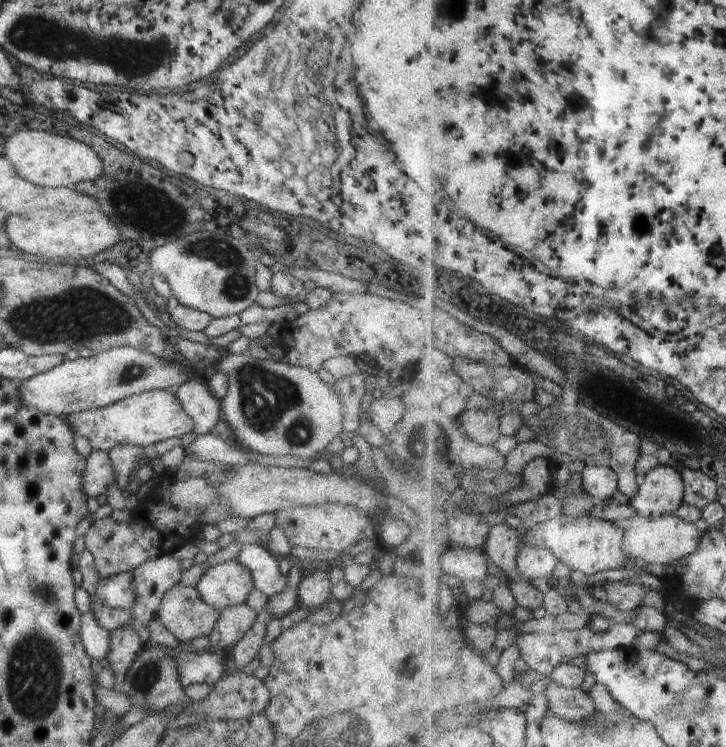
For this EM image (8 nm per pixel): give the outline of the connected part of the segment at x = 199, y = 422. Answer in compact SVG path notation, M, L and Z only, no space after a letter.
M194 378L173 390L182 410L192 420L192 432L198 435L209 433L222 419L221 406L217 397L209 390L202 378Z

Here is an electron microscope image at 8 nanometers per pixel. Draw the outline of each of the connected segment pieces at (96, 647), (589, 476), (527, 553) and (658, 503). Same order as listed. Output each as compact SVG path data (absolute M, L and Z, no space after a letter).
M92 611L88 614L81 614L80 621L80 640L86 650L86 654L91 659L96 658L100 661L108 656L108 650L110 650L110 634L108 630L104 630L96 616L92 614Z
M586 465L583 476L585 489L597 503L614 500L614 494L619 490L619 476L614 468Z
M523 544L518 558L518 570L522 578L529 581L542 577L549 579L560 561L555 552L546 546Z
M658 466L646 475L640 494L630 504L641 517L650 519L673 515L680 510L686 496L682 473L671 466Z

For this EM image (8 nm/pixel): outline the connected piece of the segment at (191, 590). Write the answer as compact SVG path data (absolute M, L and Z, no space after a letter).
M176 583L162 597L156 617L181 643L209 636L219 619L219 611L208 606L196 588Z

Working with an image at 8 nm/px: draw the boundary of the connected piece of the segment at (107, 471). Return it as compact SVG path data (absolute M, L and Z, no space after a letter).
M92 450L86 459L82 480L84 480L84 484L82 484L84 496L97 497L100 494L105 494L108 486L115 483L114 466L110 462L109 452Z

